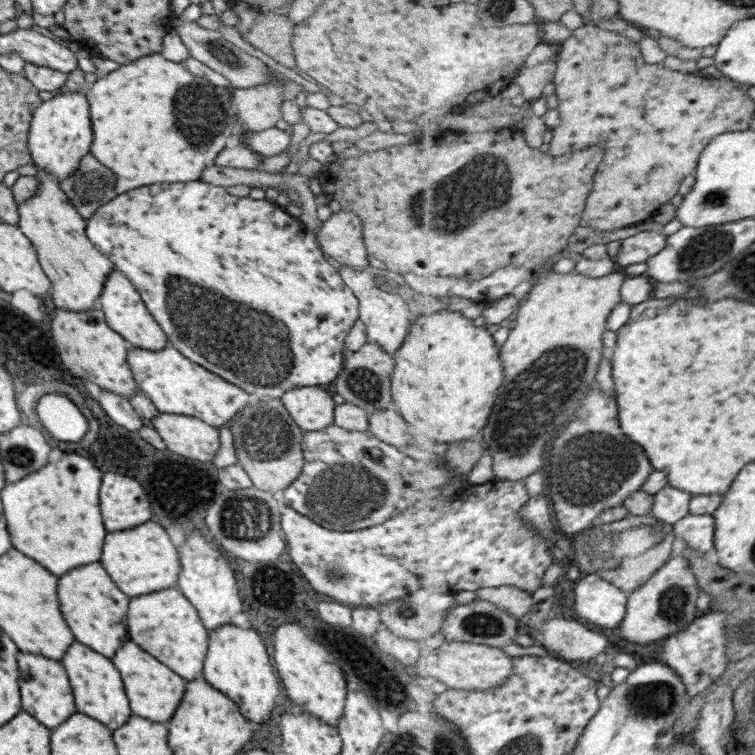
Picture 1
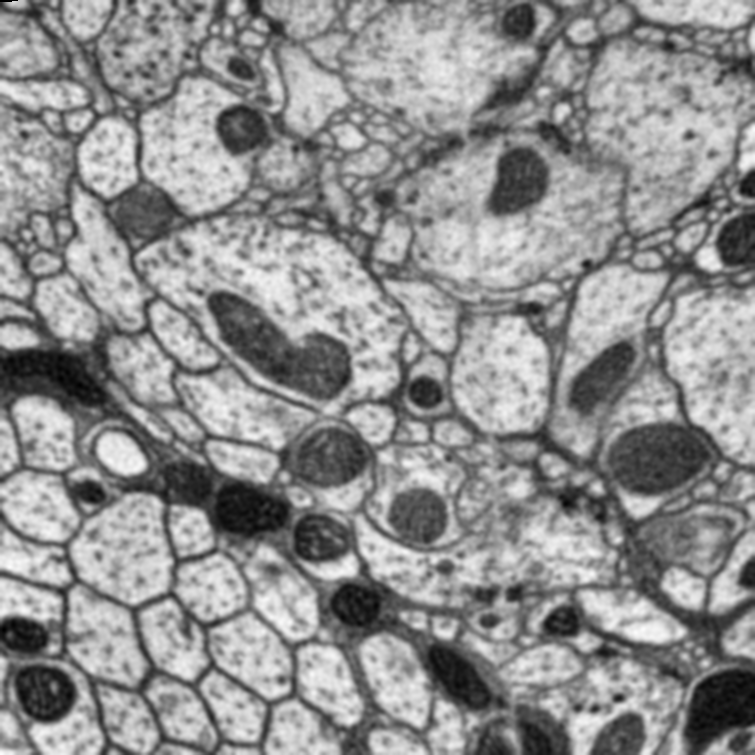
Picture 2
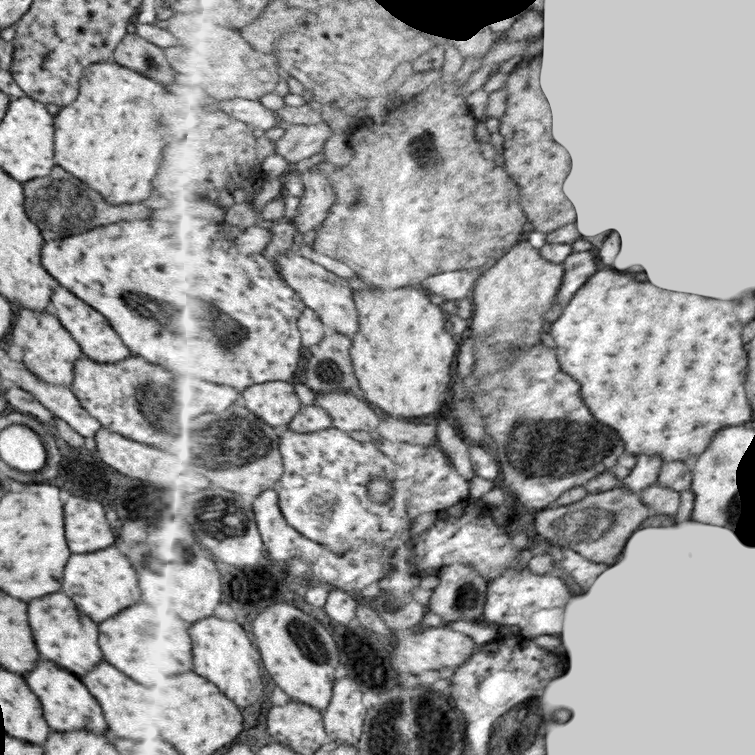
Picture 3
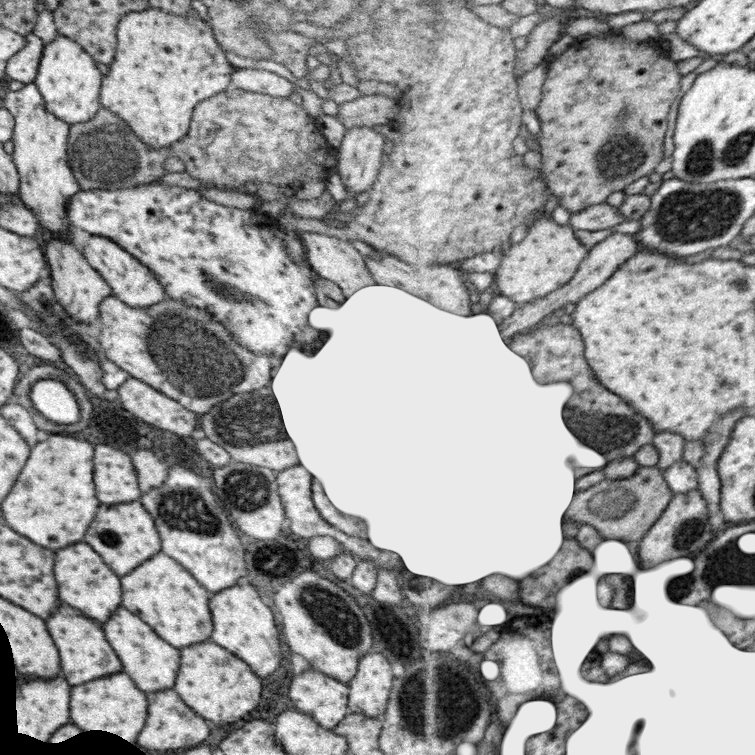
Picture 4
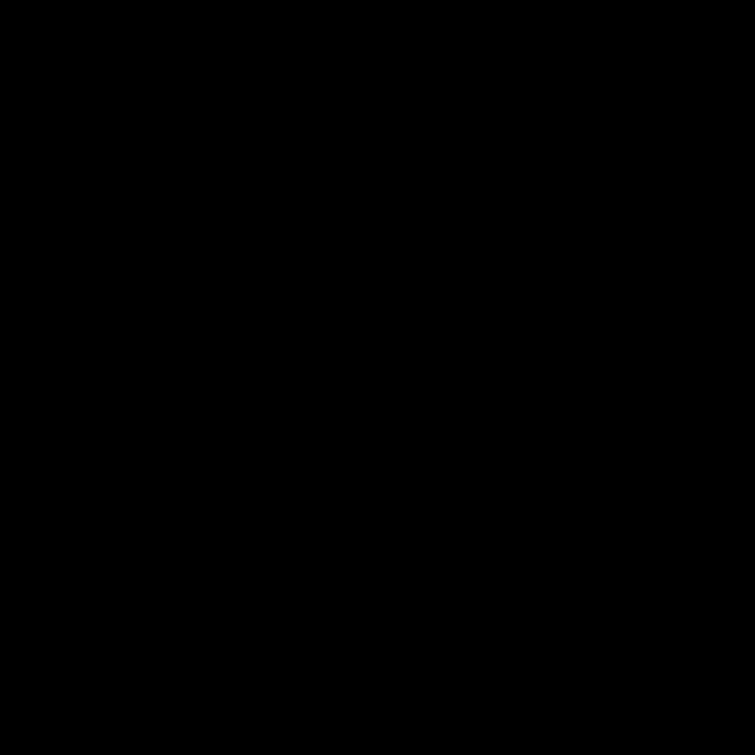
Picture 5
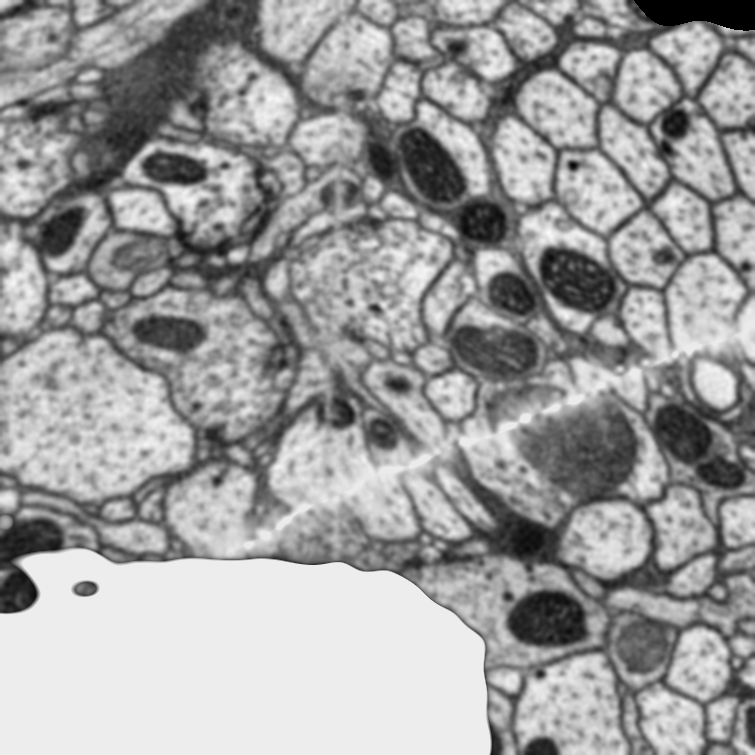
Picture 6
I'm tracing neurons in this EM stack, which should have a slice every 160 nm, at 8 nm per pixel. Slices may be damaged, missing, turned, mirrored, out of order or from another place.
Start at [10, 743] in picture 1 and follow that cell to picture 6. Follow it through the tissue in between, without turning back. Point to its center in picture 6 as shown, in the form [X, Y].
[732, 97]

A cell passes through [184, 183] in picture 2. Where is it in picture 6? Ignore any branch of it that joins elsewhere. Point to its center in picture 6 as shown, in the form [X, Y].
[567, 725]

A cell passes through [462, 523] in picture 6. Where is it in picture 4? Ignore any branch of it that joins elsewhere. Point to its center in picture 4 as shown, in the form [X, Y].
[332, 259]

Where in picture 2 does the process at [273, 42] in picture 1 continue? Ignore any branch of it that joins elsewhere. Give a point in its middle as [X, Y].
[325, 50]

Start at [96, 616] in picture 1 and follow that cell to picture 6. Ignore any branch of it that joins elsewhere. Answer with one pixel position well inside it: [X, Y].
[689, 218]

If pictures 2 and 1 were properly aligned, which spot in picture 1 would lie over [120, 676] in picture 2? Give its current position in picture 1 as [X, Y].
[38, 635]

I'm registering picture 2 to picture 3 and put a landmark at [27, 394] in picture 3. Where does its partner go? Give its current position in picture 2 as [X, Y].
[124, 396]

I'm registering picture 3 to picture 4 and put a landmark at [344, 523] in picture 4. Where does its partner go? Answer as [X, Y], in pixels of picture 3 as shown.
[319, 542]

